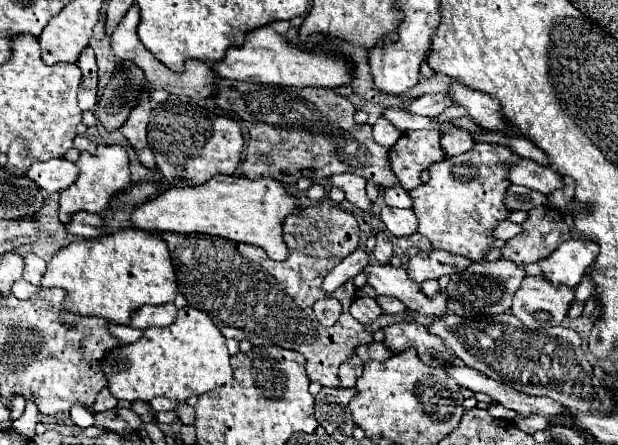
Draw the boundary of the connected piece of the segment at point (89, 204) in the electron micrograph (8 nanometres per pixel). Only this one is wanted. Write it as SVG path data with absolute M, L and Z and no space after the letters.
M99 145L97 155L89 155L87 151L83 151L77 161L77 167L81 171L77 181L69 189L65 189L59 199L59 221L63 225L67 225L71 221L71 215L77 211L89 211L89 213L101 215L103 211L109 209L111 199L131 185L127 151L119 145L111 145L111 147Z

